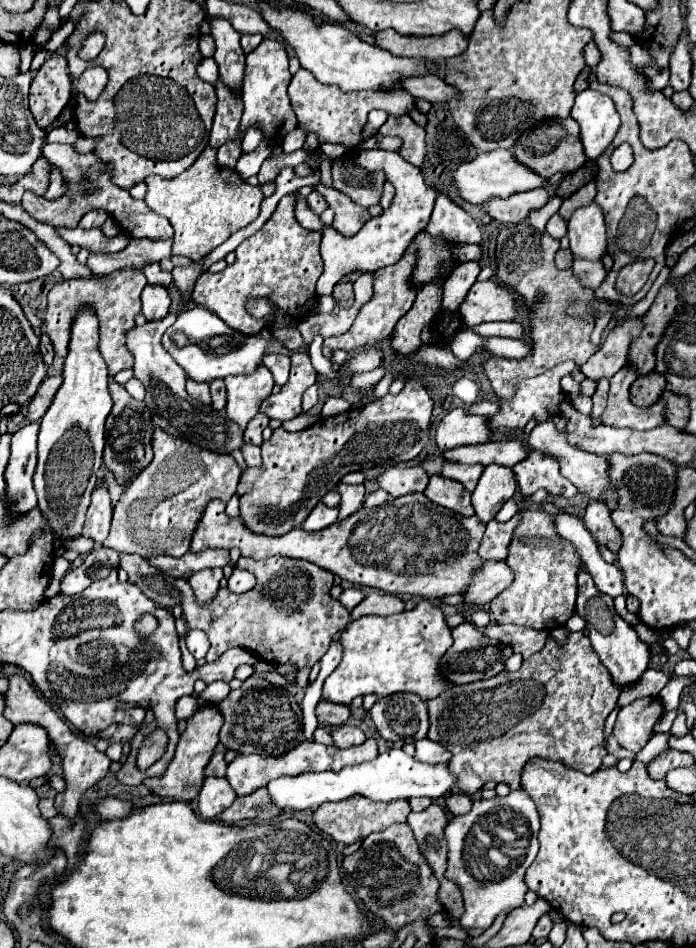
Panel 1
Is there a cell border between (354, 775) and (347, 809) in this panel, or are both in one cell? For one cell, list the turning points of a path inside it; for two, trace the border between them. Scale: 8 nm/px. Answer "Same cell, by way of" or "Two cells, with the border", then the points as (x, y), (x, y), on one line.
Two cells, with the border (314, 810), (326, 802), (341, 802), (355, 795), (362, 795), (370, 800), (382, 802), (408, 799)

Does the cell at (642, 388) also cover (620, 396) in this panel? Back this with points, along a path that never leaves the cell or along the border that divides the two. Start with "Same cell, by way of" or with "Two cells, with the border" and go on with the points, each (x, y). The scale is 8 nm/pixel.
Two cells, with the border (640, 375), (637, 375), (630, 388), (630, 400), (636, 406), (648, 407), (652, 406), (654, 402), (657, 402), (658, 398), (662, 397)

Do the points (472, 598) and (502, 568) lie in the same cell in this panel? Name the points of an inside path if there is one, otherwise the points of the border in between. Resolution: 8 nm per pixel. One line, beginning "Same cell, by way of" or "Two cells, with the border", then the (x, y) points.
Same cell, by way of (485, 583)

